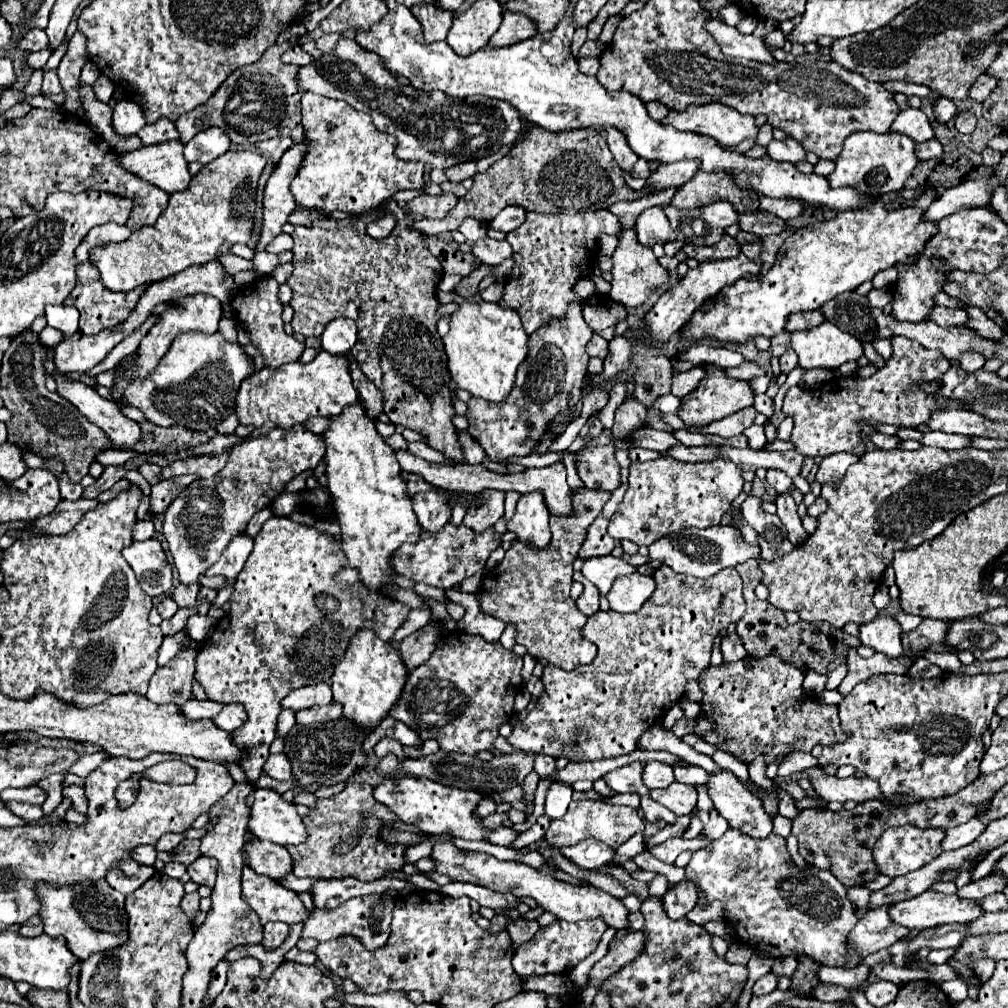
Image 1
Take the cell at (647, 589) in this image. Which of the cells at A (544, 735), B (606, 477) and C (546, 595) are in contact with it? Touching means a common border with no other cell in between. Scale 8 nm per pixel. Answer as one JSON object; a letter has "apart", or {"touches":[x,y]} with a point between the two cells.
{"A":{"touches":[642,604]},"B":"apart","C":"apart"}

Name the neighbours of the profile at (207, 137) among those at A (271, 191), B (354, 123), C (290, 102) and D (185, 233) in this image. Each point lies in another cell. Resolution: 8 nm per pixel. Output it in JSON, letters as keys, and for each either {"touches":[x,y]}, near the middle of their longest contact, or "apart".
{"A":"apart","B":"apart","C":{"touches":[211,127]},"D":{"touches":[217,157]}}

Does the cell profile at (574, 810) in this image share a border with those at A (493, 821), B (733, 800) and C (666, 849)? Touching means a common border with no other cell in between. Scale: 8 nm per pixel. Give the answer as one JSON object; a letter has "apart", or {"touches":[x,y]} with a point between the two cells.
{"A":"apart","B":"apart","C":"apart"}

